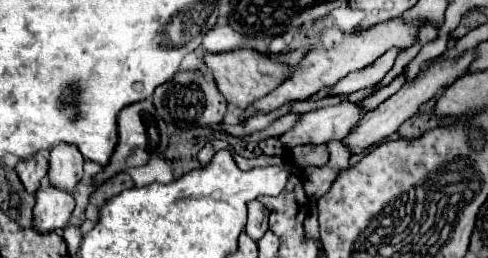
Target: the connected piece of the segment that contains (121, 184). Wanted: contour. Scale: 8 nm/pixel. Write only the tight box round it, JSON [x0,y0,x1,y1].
[85,172,135,224]

